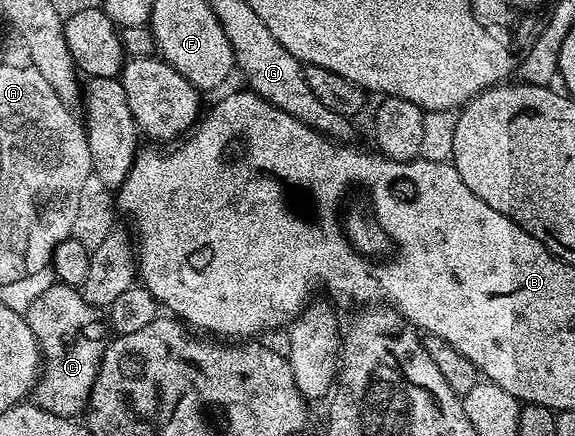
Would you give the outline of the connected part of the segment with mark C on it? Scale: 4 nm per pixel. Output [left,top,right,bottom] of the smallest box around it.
[24,283,106,418]

